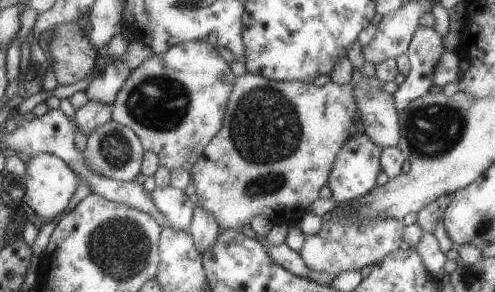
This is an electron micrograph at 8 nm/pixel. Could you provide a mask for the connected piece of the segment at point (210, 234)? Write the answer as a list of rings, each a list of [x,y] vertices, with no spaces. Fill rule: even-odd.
[[[194,206],[187,233],[192,237],[194,248],[198,251],[199,257],[213,243],[219,230],[217,222],[209,210],[203,209],[201,206]]]

